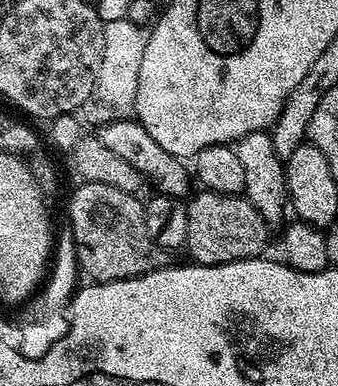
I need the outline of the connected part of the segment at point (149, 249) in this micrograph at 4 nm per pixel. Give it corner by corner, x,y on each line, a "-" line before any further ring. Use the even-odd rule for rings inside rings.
80,185
67,204
67,216
75,239
75,258
88,281
108,284
168,267
168,249
157,246
145,230
144,201
138,195
117,190
117,186

